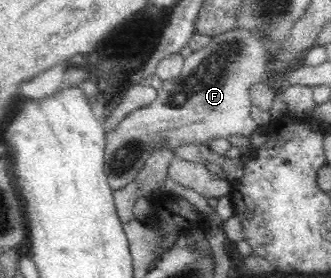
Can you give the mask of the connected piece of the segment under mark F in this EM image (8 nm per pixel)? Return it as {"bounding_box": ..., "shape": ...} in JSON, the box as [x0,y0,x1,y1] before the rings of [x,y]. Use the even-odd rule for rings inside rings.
{"bounding_box":[104,28,272,191],"shape":[[[233,28],[228,32],[224,32],[224,34],[220,34],[220,36],[212,37],[208,45],[198,51],[192,52],[190,56],[185,58],[180,75],[177,78],[163,81],[162,87],[157,92],[157,99],[150,107],[144,107],[128,114],[105,135],[104,173],[106,173],[106,180],[108,181],[110,188],[112,188],[113,191],[117,191],[123,186],[126,186],[129,182],[134,181],[138,171],[142,170],[142,166],[144,166],[146,160],[150,158],[150,155],[152,155],[157,149],[160,149],[163,145],[168,145],[168,149],[170,149],[170,151],[176,151],[176,148],[182,145],[210,145],[213,140],[218,138],[226,139],[228,136],[234,136],[234,134],[250,137],[254,130],[256,130],[257,125],[251,116],[251,107],[253,105],[251,104],[251,90],[249,89],[253,85],[256,85],[257,82],[268,82],[268,65],[270,64],[271,56],[272,54],[269,54],[269,52],[261,46],[261,38],[259,38],[255,32],[248,32],[246,30],[239,30],[236,28]]]}

